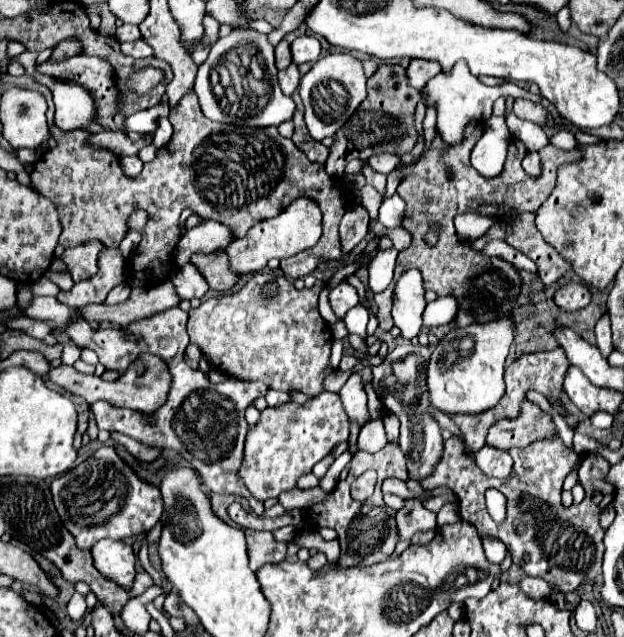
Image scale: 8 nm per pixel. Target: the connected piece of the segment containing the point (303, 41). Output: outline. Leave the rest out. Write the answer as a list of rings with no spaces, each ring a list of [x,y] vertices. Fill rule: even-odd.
[[[299,36],[291,44],[293,62],[297,66],[303,64],[303,62],[317,62],[319,52],[321,52],[321,46],[319,46],[319,40],[315,36]]]

